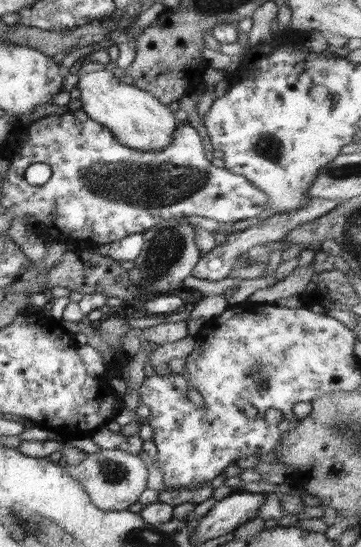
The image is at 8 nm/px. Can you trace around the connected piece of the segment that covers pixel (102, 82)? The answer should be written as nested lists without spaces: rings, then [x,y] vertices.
[[[91,71],[78,76],[82,110],[93,121],[113,132],[118,143],[137,151],[161,151],[171,141],[180,124],[168,105],[161,103],[148,91],[120,82],[114,71]]]

